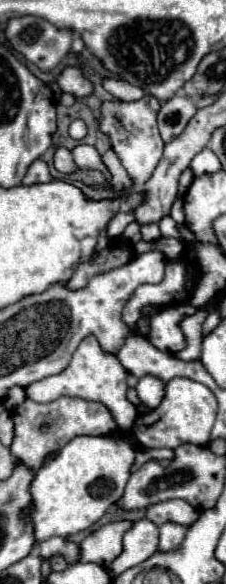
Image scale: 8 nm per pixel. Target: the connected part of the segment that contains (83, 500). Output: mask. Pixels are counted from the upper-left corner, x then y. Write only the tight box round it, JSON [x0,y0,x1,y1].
[24,435,134,545]

